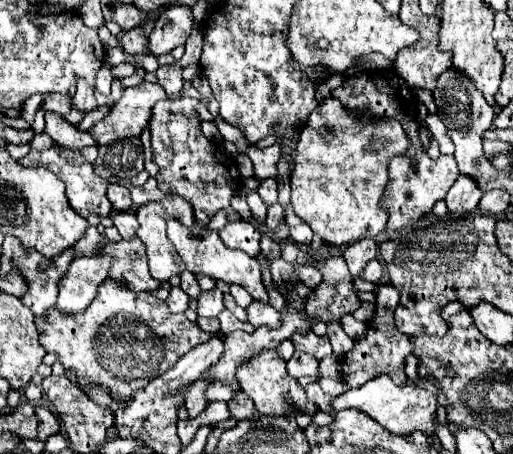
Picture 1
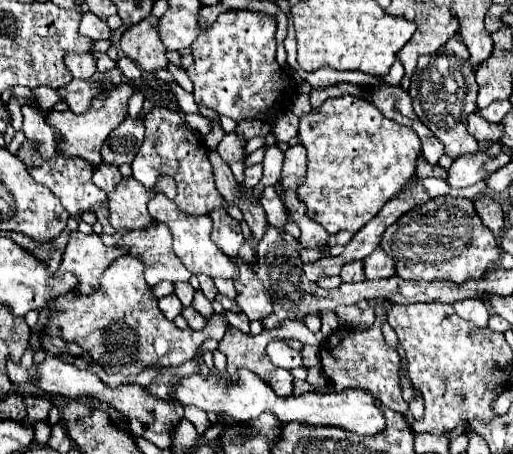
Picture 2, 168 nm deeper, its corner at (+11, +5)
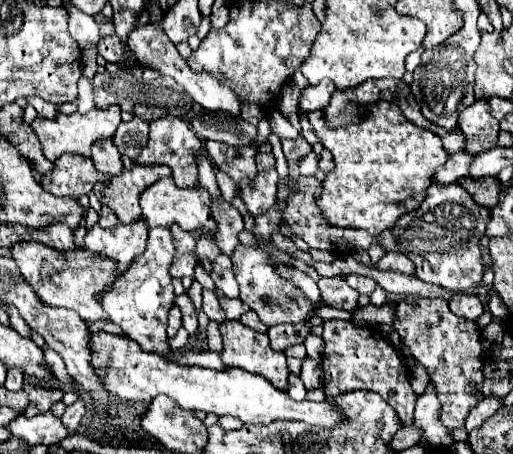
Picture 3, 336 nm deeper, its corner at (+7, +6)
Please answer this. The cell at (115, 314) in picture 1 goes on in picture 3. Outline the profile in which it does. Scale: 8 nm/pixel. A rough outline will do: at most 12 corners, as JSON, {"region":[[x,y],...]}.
{"region":[[168,228],[98,302],[144,352],[176,360],[166,334],[174,304]]}

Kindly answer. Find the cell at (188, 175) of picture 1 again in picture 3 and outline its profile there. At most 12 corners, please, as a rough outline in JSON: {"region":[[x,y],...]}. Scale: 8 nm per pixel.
{"region":[[184,118],[150,122],[140,166],[166,164],[180,188],[198,182],[202,142]]}

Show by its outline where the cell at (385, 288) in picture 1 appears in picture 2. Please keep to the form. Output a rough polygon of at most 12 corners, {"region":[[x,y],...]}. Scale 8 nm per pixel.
{"region":[[370,329],[334,331],[320,365],[334,393],[364,389],[406,413],[400,357]]}

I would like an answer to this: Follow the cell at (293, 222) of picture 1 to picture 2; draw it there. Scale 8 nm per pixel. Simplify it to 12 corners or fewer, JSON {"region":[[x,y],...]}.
{"region":[[264,187],[260,203],[270,225],[284,229],[286,213],[274,187]]}

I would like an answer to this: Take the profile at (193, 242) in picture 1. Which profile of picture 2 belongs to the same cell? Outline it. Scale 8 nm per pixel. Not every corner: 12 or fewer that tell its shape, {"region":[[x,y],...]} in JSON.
{"region":[[164,193],[148,211],[168,225],[192,275],[238,273],[210,241],[208,215],[184,215]]}

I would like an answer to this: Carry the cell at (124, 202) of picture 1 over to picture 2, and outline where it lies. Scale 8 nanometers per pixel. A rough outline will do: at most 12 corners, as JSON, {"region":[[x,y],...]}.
{"region":[[102,161],[94,169],[96,187],[110,193],[122,175],[114,163]]}

